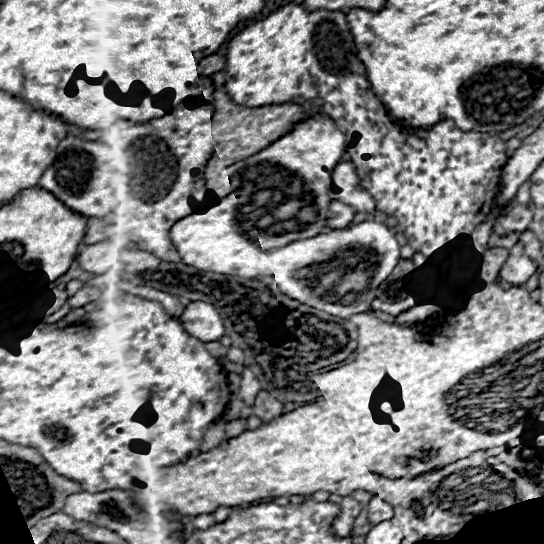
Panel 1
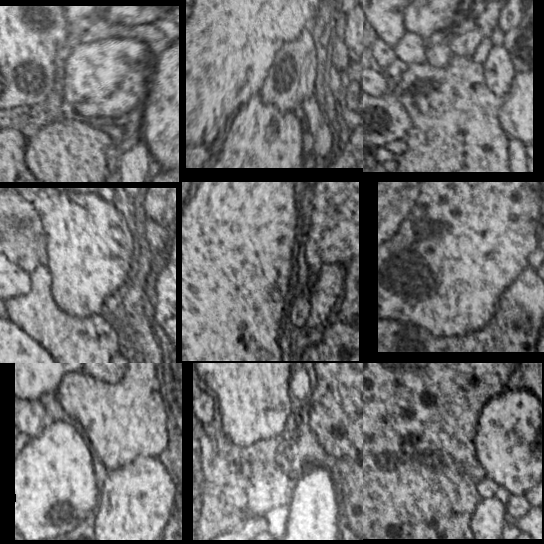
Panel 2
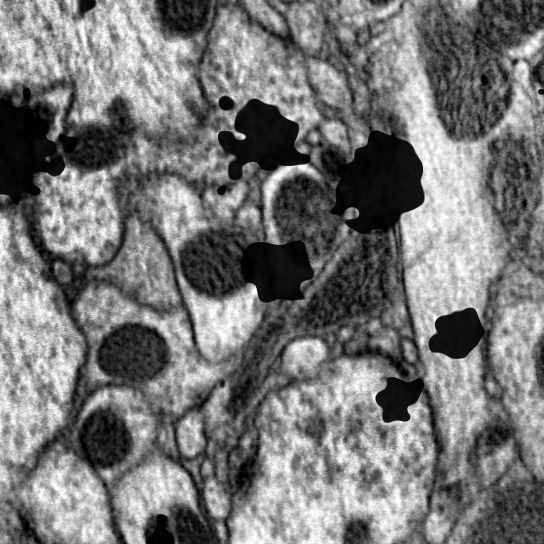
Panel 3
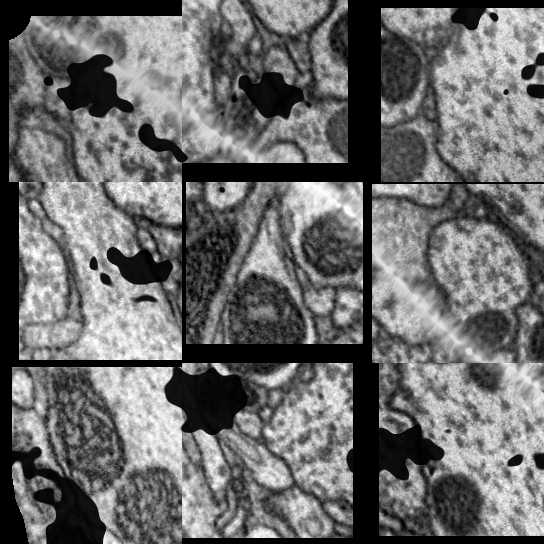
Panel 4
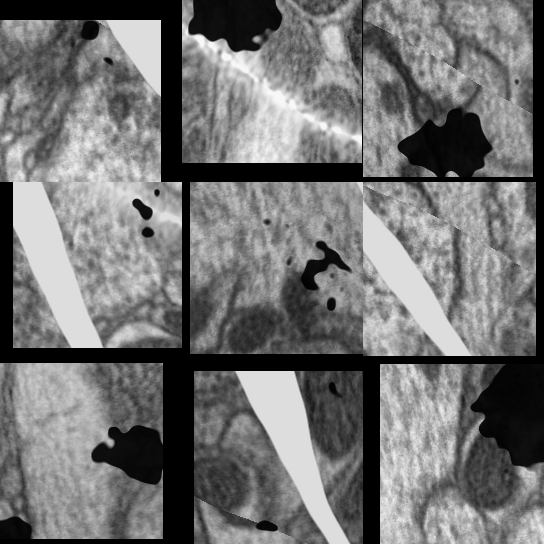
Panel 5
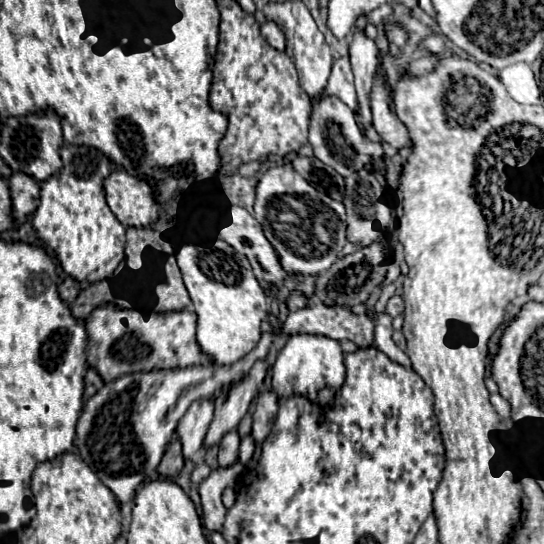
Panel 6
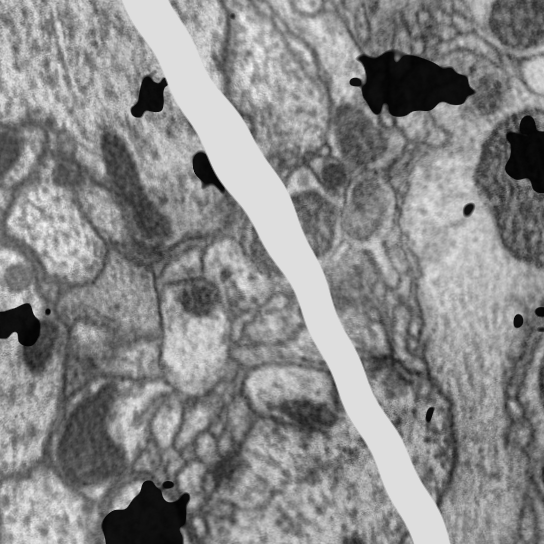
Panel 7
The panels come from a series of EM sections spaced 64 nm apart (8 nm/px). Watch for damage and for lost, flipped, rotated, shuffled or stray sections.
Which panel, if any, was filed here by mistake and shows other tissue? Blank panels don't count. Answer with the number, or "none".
2

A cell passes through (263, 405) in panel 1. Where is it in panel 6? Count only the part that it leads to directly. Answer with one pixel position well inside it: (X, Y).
(396, 306)

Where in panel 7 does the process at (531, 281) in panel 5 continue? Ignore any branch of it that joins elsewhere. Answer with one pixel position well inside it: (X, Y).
(521, 432)

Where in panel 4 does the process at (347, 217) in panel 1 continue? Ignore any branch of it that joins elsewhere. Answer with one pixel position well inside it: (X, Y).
(320, 301)

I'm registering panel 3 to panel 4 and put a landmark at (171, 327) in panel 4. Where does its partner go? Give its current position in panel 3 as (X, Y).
(409, 259)

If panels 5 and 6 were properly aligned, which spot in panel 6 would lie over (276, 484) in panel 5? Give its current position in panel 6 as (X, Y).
(271, 266)

